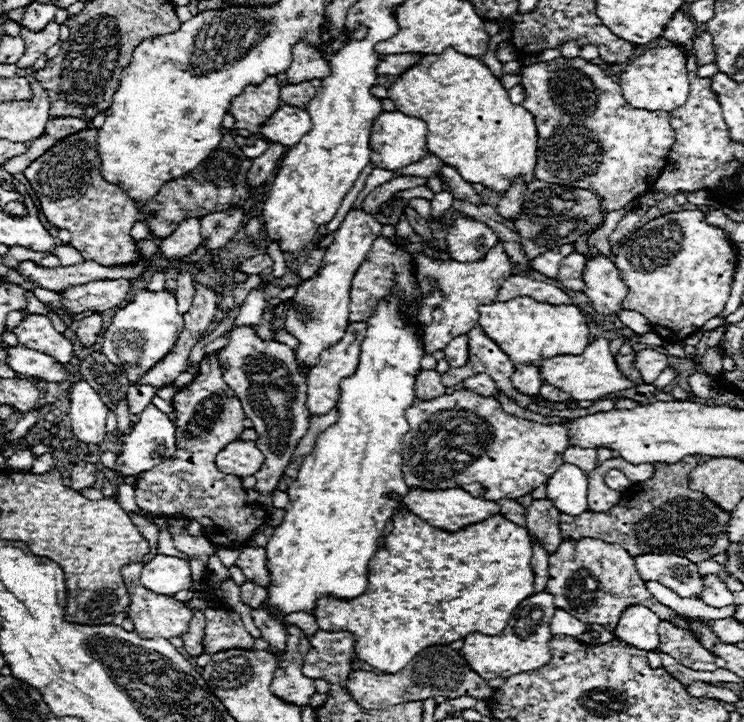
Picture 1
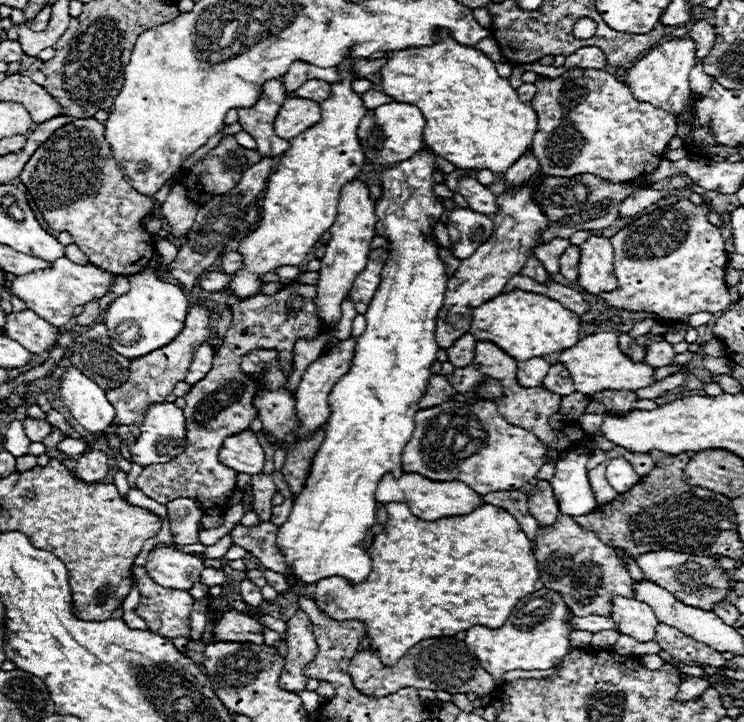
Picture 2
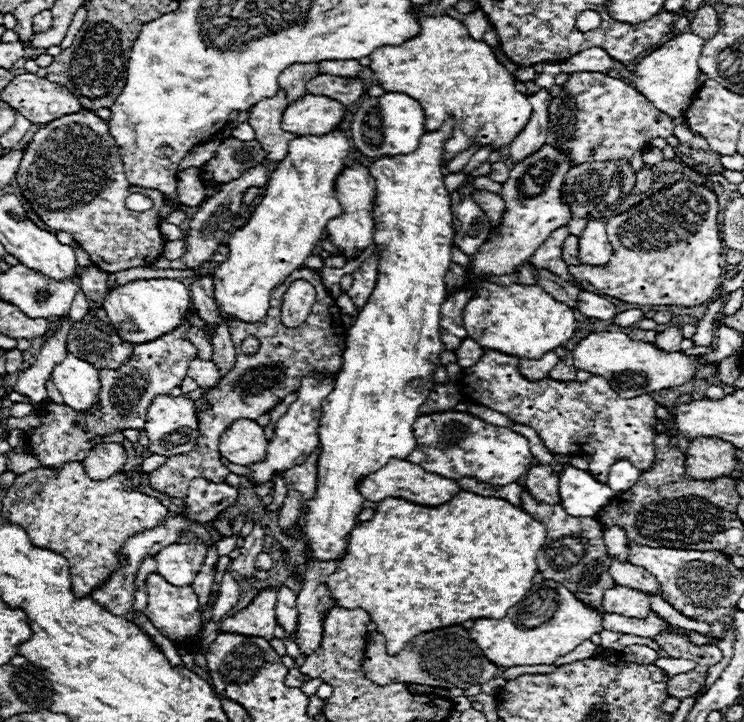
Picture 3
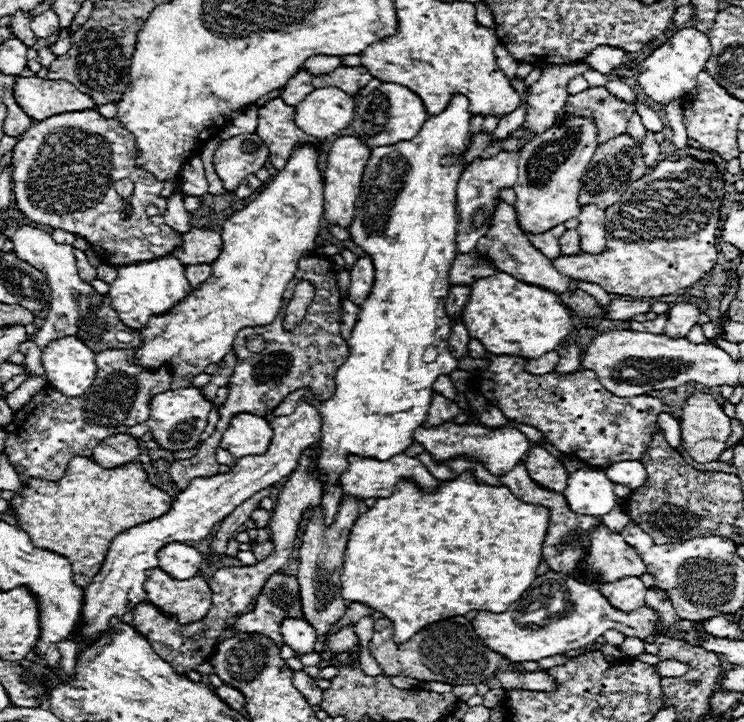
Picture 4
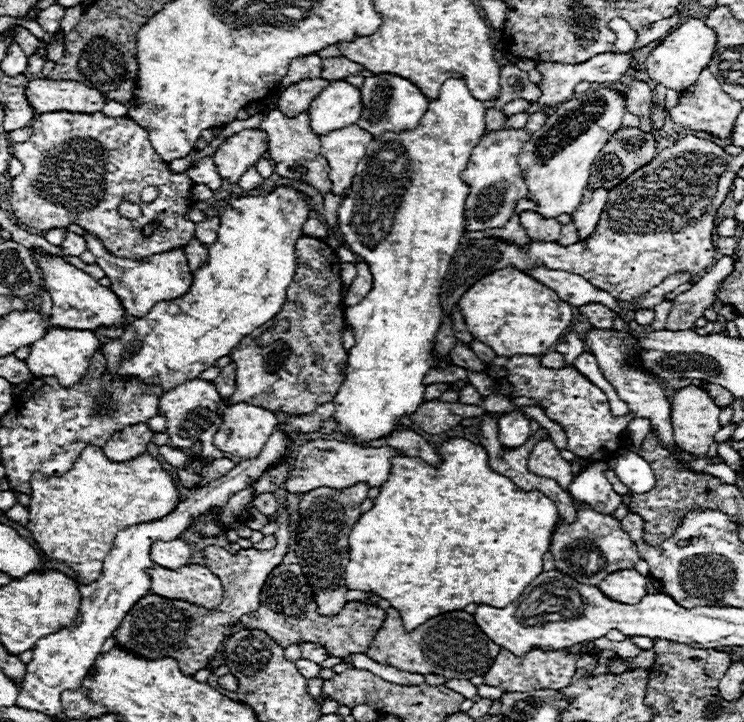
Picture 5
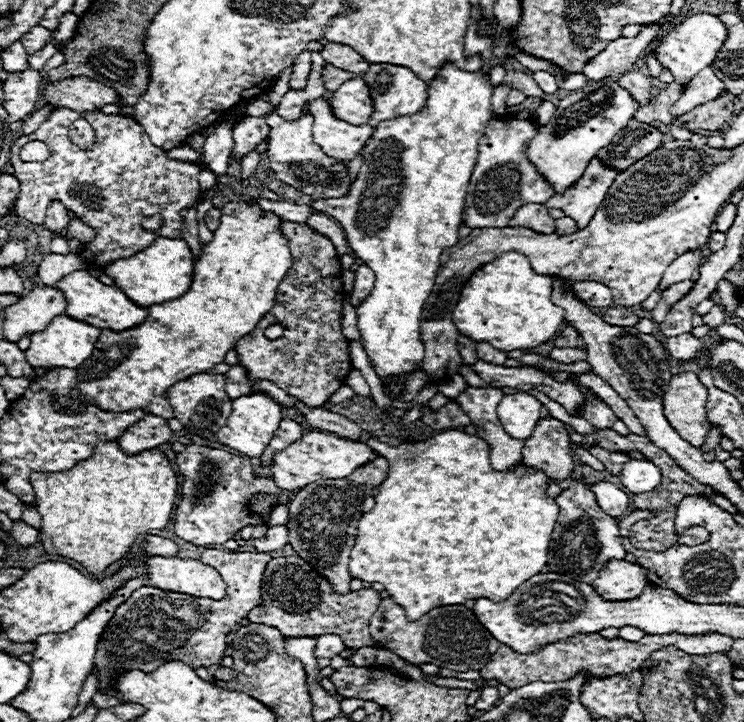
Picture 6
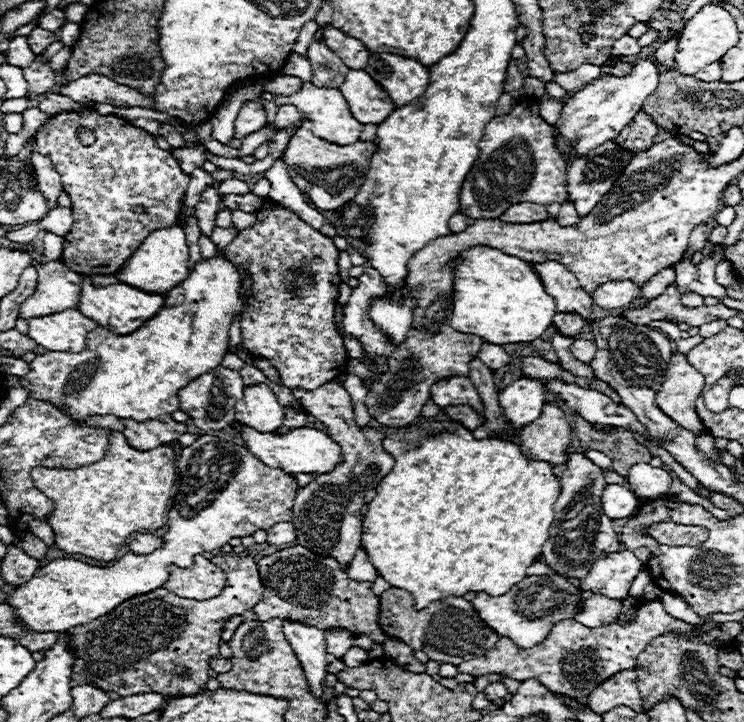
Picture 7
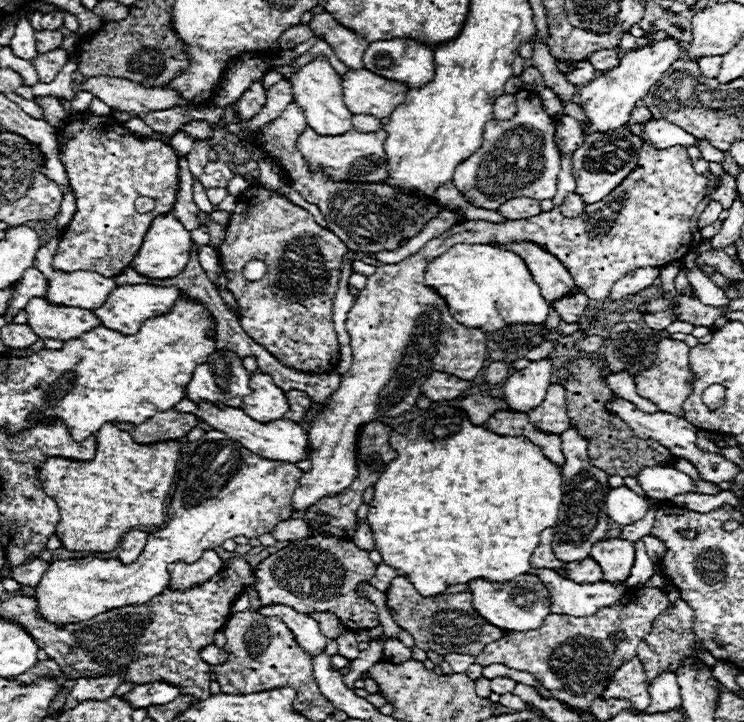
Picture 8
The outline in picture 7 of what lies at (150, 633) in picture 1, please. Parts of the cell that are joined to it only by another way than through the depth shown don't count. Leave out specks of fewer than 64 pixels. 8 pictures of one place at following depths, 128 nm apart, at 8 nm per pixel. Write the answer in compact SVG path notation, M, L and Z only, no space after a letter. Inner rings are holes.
M200 554L194 558L194 564L190 568L170 566L168 572L170 578L164 588L182 598L208 600L218 596L226 586L224 572Z

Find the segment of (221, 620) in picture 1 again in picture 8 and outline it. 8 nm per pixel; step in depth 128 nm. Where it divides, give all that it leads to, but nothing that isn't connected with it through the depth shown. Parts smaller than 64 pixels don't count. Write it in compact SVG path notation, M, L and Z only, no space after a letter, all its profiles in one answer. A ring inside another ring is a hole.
M330 536L290 542L286 548L268 556L254 568L262 606L286 604L304 614L330 612L354 632L380 626L378 608L368 598L356 594L358 584L370 582L374 572L376 564L372 564L368 554L358 550L352 540L336 540Z

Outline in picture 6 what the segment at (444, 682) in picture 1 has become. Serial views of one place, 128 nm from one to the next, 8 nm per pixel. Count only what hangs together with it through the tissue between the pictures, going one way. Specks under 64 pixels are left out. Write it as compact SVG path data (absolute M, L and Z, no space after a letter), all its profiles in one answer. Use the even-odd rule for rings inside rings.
M384 598L380 602L380 608L370 620L370 636L378 646L394 652L396 656L414 666L446 664L446 668L454 672L482 670L500 646L500 642L476 620L474 612L464 606L440 606L422 616L420 620L408 622L404 608L396 606L392 598Z

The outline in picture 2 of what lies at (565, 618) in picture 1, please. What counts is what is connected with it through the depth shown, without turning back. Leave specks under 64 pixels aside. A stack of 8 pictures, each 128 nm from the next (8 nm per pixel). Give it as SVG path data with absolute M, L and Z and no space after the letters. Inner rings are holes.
M586 616L586 618L570 618L574 630L588 630L592 634L600 632L600 630L616 630L616 624L612 618L604 618L604 616Z

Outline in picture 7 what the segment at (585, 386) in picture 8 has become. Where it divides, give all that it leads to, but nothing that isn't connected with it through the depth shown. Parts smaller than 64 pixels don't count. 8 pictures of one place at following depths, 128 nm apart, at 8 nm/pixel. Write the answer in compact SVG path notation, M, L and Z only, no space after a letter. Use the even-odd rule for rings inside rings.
M578 414L574 418L574 434L580 440L580 446L584 450L598 450L602 454L606 454L612 460L612 470L618 472L620 476L628 474L628 466L644 460L650 462L652 454L648 452L646 446L638 444L630 432L618 428L612 430L608 434L604 432L596 432L594 424L588 424L586 420L582 420Z

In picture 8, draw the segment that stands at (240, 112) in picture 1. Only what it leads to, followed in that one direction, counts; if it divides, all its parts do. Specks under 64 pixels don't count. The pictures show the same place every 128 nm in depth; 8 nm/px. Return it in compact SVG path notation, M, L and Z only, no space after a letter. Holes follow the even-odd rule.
M310 126L300 134L296 148L300 150L302 158L308 162L308 168L316 172L318 168L330 168L324 170L324 174L336 182L380 182L388 176L386 172L386 154L384 144L386 132L346 132L344 136L320 136Z

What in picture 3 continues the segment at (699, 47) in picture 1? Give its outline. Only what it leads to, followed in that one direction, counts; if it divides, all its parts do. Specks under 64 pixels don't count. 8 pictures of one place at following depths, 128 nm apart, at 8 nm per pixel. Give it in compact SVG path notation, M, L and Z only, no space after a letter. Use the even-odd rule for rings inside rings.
M702 6L694 12L694 18L690 22L690 32L704 38L704 40L710 40L716 32L718 32L718 14L712 6Z

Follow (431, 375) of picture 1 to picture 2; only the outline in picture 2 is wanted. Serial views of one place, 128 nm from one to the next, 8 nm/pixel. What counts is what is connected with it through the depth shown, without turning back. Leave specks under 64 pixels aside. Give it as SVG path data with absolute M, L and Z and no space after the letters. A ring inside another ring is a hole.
M432 374L430 380L428 380L428 386L426 386L426 392L420 398L420 408L432 408L436 404L442 404L442 402L450 400L454 392L456 390L450 386L450 382L446 380L446 376Z

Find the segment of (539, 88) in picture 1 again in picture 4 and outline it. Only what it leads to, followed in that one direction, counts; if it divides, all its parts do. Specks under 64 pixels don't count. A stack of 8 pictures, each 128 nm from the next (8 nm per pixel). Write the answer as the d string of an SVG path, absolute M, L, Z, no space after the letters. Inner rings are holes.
M590 86L584 92L570 94L566 106L556 116L556 126L562 122L564 114L574 114L582 118L592 118L598 130L598 146L626 134L626 124L636 112L634 104L626 104L612 96L604 86Z

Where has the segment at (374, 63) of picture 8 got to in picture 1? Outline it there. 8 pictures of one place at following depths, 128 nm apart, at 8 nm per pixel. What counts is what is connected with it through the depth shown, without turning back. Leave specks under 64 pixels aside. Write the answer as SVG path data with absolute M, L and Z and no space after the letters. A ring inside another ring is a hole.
M382 112L380 120L376 120L376 132L372 132L372 154L370 162L374 168L384 168L384 170L398 170L408 164L414 164L422 160L428 150L426 150L426 122L414 116L404 116L402 112Z

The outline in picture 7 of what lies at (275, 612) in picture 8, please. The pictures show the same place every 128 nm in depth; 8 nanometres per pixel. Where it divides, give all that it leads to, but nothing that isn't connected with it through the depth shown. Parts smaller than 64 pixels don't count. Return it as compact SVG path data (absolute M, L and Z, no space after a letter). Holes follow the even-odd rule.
M284 622L284 636L306 672L306 680L312 690L312 696L320 698L328 706L330 702L324 700L324 678L328 666L324 630L310 628L306 624L296 624L296 622Z

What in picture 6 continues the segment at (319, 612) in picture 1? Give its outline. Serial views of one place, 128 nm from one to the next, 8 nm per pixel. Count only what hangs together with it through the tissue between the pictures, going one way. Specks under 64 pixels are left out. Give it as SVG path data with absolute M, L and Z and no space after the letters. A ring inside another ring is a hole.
M446 430L440 432L432 438L428 438L426 442L418 442L418 444L402 444L400 448L392 448L384 442L376 442L376 440L366 440L368 446L372 446L378 454L382 454L388 460L388 476L384 478L384 482L378 486L378 496L374 498L376 504L370 512L362 514L360 522L358 522L358 536L356 536L356 546L352 548L350 554L350 564L348 570L352 574L352 578L360 578L362 582L378 582L384 586L384 590L390 594L390 598L394 598L396 604L400 604L408 616L408 620L420 620L426 612L430 612L432 608L438 606L454 606L454 604L464 604L466 600L478 600L478 598L488 598L494 602L502 602L506 600L518 586L522 586L526 580L530 580L532 576L540 574L542 568L546 566L548 560L548 542L558 518L558 506L552 498L546 498L546 488L552 482L544 472L534 470L530 466L520 466L516 470L510 472L496 472L490 466L490 446L480 440L478 436L470 436L464 434L460 430Z

